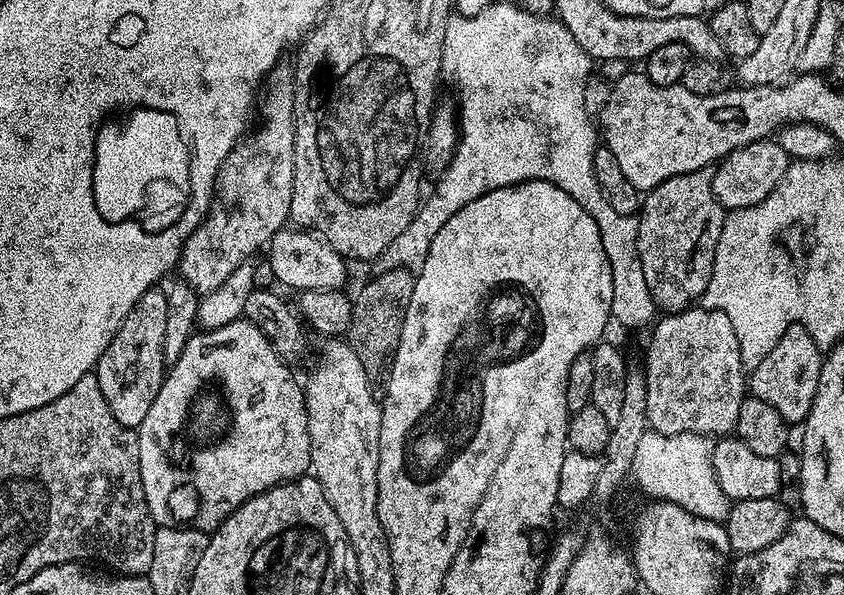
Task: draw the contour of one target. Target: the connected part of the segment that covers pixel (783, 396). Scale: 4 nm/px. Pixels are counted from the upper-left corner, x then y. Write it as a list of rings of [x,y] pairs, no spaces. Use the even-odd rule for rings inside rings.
[[[792,324],[778,338],[778,346],[758,362],[758,366],[750,374],[751,395],[758,397],[762,402],[770,402],[778,414],[788,421],[789,425],[796,426],[807,420],[814,394],[818,390],[818,378],[822,363],[822,349],[810,338],[810,334],[802,325]]]

